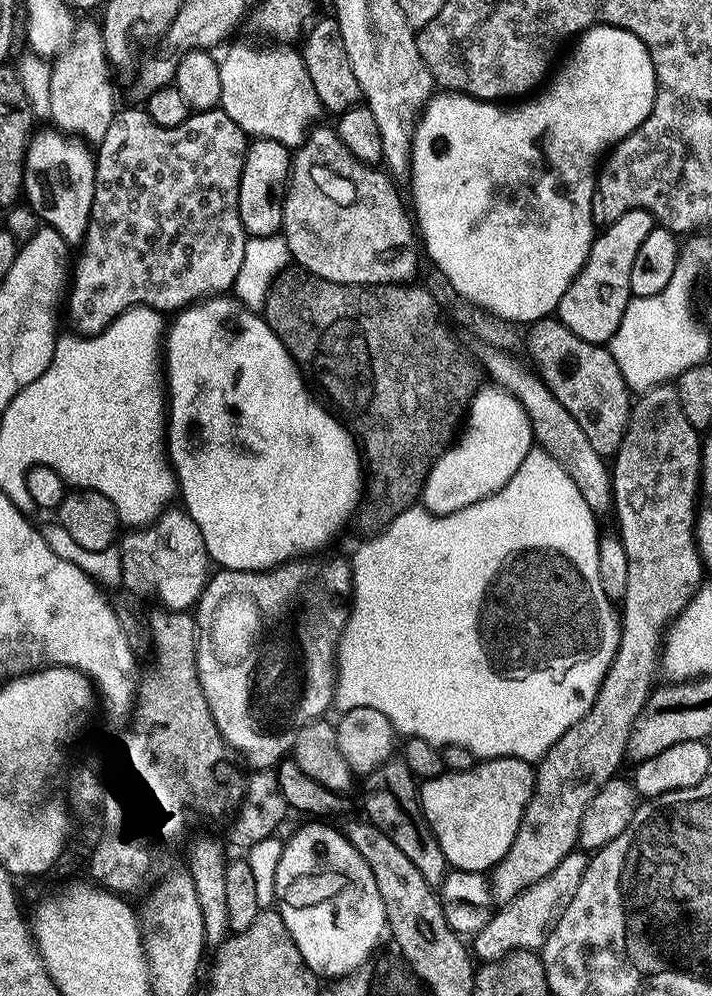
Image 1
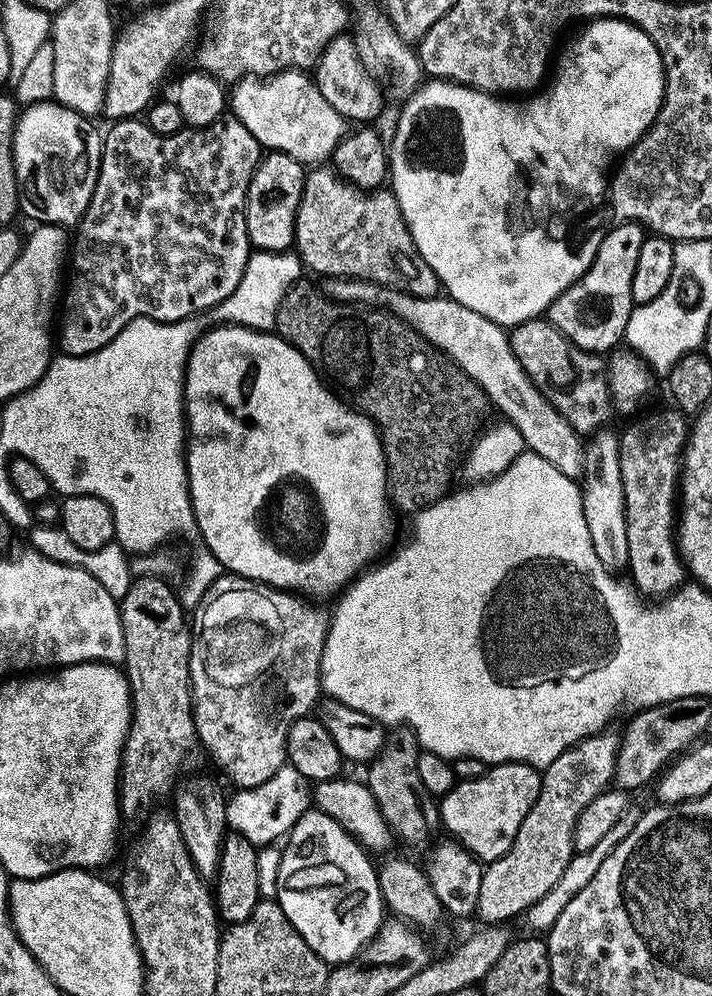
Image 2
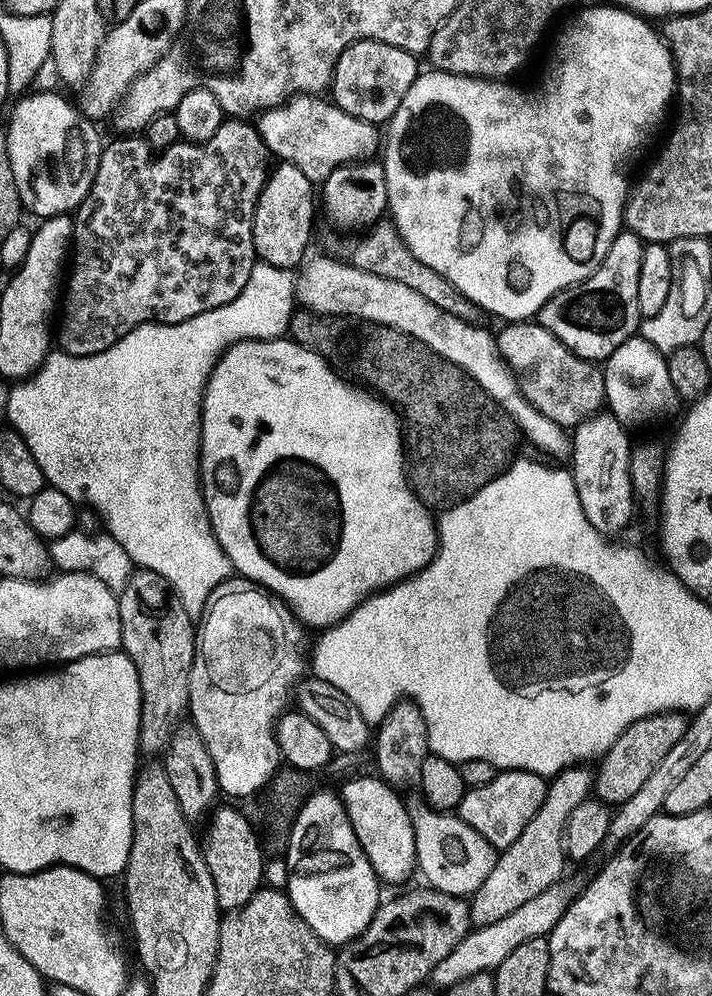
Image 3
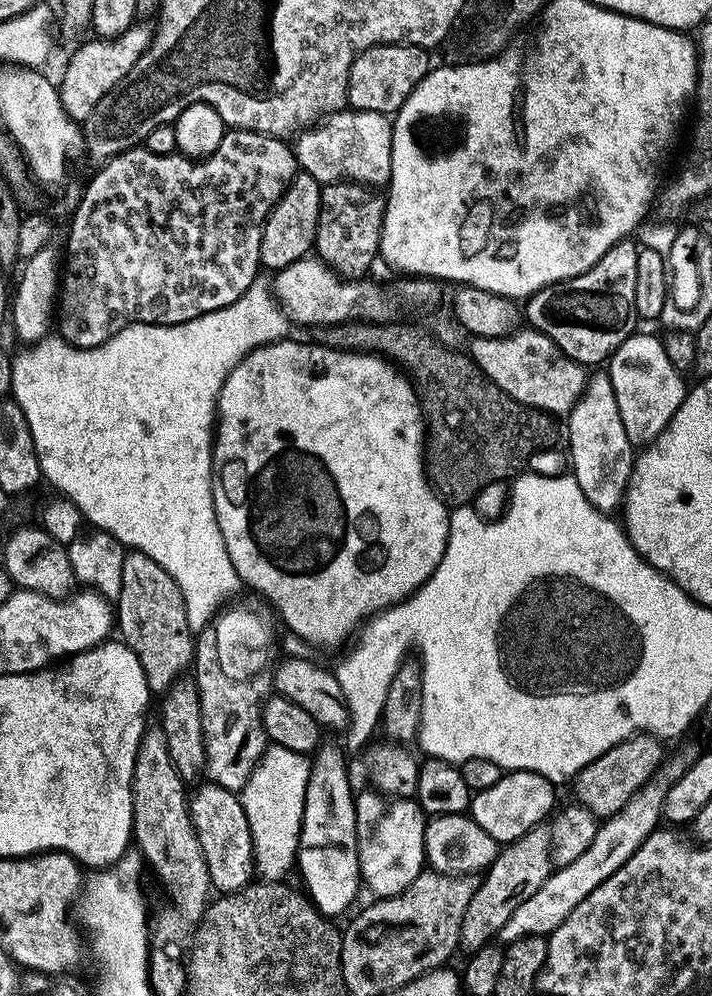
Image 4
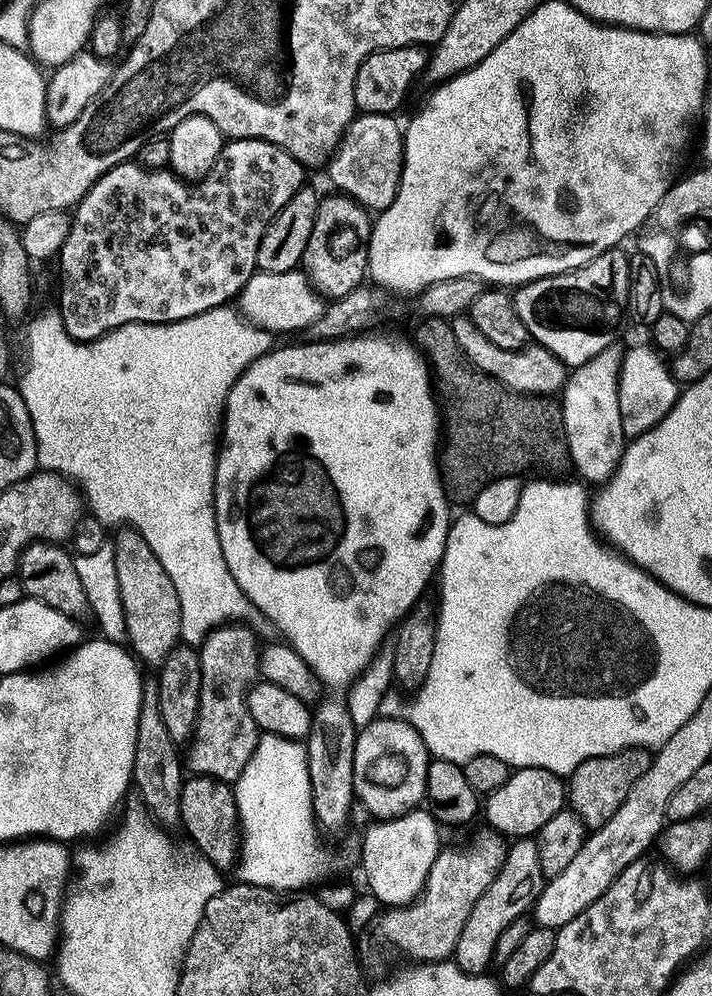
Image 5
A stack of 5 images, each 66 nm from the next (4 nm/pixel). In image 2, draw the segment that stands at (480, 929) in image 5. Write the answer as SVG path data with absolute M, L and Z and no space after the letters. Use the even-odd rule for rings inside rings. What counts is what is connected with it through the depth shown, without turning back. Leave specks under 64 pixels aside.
M601 730L580 740L540 772L540 793L526 818L522 818L510 850L502 858L491 861L481 874L474 912L484 919L485 925L500 926L503 920L512 920L519 912L520 915L527 913L530 905L538 902L562 878L562 870L566 870L574 854L574 822L578 822L578 814L613 783L616 775L621 733L612 731Z

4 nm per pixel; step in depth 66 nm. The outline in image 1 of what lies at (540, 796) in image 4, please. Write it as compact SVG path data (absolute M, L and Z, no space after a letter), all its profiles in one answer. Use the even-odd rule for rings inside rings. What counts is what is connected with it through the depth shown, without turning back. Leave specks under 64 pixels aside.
M498 756L478 762L470 770L461 772L445 771L443 776L425 780L419 785L420 809L427 826L445 855L447 863L453 869L487 873L496 867L502 857L510 850L514 834L522 822L522 814L532 797L536 785L536 773L533 765L526 760L513 756Z

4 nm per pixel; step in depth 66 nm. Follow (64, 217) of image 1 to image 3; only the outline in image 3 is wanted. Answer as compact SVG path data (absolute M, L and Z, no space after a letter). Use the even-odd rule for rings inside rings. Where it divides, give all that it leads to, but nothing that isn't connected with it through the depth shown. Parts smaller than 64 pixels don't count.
M31 91L19 97L7 123L9 158L14 172L14 179L20 192L23 207L38 218L60 216L73 213L88 196L94 183L94 174L102 151L102 139L95 123L80 112L57 91Z

